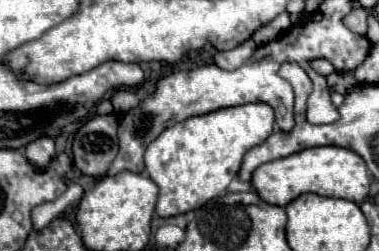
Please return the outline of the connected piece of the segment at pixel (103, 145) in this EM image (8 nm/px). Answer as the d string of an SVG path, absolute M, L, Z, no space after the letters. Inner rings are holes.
M95 115L73 137L73 163L83 175L101 177L107 173L117 149L115 115Z

